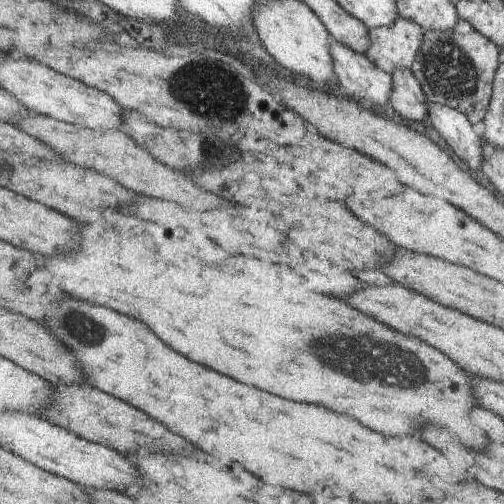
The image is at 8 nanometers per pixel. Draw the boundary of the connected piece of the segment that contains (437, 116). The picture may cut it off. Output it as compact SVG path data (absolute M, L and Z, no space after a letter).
M427 104L426 122L445 140L459 160L463 160L471 170L479 169L483 161L483 139L462 112L441 104Z

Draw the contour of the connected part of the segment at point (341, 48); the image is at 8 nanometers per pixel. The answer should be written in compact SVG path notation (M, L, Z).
M333 40L333 70L337 85L351 98L367 99L372 104L388 109L389 93L392 90L392 75L368 57L354 51L345 42Z

